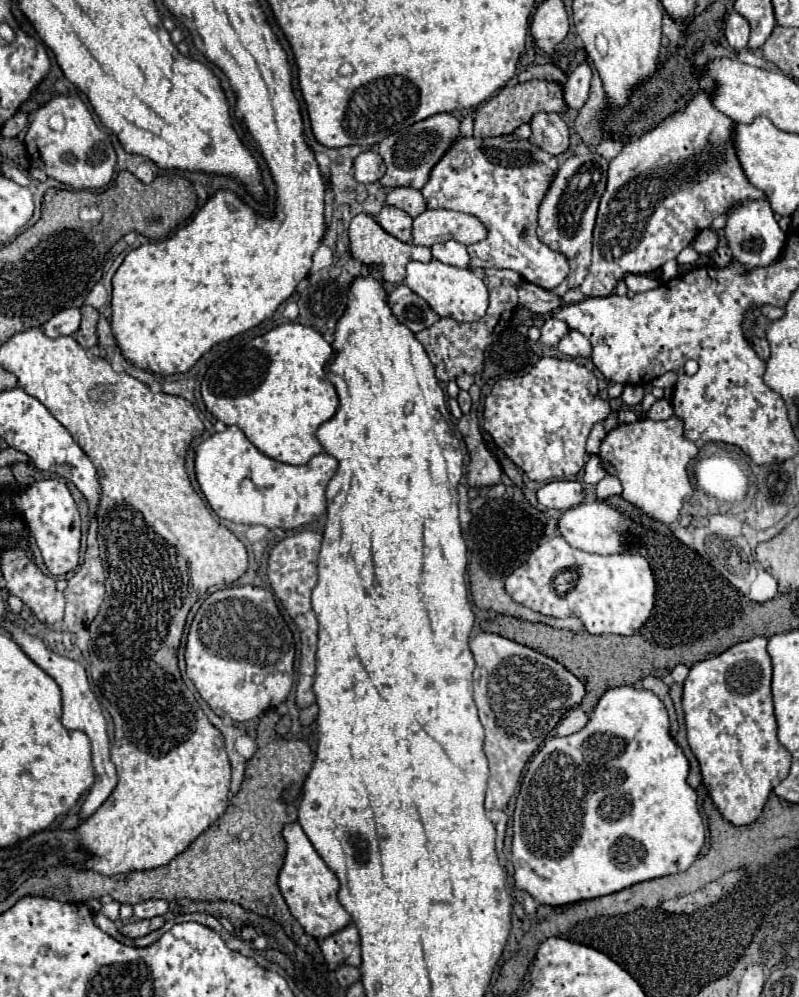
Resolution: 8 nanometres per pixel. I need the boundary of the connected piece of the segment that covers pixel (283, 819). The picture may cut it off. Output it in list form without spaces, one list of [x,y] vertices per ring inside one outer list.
[[[267,712],[257,726],[259,750],[247,762],[247,774],[235,804],[229,804],[227,812],[203,832],[183,854],[173,858],[167,866],[153,870],[101,876],[89,868],[69,868],[59,864],[55,868],[55,898],[61,902],[85,902],[91,898],[113,898],[121,904],[137,904],[149,898],[175,900],[227,900],[255,912],[257,916],[267,916],[283,926],[285,934],[297,944],[315,946],[313,938],[305,934],[301,924],[289,912],[281,890],[277,886],[277,876],[285,858],[285,840],[281,830],[285,824],[297,820],[297,810],[301,802],[301,774],[303,780],[313,766],[313,752],[301,740],[283,740],[275,734],[275,712]]]

